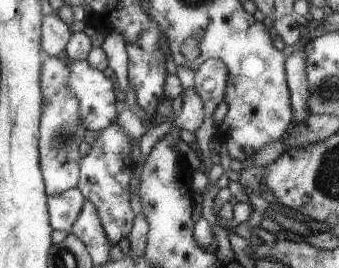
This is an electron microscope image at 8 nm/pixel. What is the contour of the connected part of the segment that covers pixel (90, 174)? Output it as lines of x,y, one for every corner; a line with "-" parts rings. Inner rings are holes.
112,122
96,138
90,152
80,161
80,182
77,187
86,200
90,200
98,211
104,232
112,244
128,238
135,214
130,206
130,180
137,169
132,161
132,142
118,122

